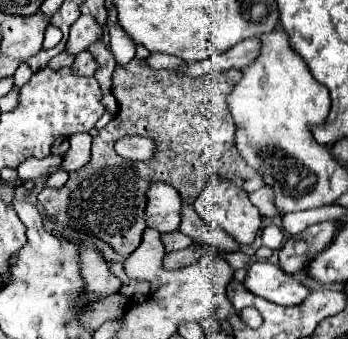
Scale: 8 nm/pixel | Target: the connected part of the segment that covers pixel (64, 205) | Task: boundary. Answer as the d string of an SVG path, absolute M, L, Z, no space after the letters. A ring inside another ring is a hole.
M134 58L126 66L116 66L112 76L112 94L116 96L120 110L116 112L114 120L108 122L100 134L92 142L92 158L90 162L70 172L68 182L62 188L46 188L38 194L38 202L44 206L46 216L68 228L76 228L84 234L90 234L114 248L116 254L122 258L128 258L142 242L142 234L146 228L146 190L154 182L166 182L174 184L174 188L184 196L188 204L194 202L196 194L204 186L204 178L210 174L224 174L228 180L232 180L236 186L244 188L246 192L256 190L258 186L264 186L262 176L258 170L250 170L246 166L246 160L238 154L238 148L234 148L234 118L230 118L230 110L226 110L226 98L230 90L242 80L242 70L228 70L228 72L214 72L204 74L198 78L190 78L188 74L180 74L176 70L154 70L148 66L146 60ZM122 136L150 136L160 146L160 156L148 160L148 162L132 162L124 160L114 152L114 142Z

